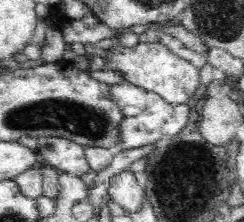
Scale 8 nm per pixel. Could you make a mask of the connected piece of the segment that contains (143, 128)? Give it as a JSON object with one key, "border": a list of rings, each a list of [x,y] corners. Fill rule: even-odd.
{"border":[[[124,81],[122,84],[110,86],[111,99],[118,103],[122,110],[123,120],[121,126],[121,146],[119,150],[141,148],[146,144],[155,144],[161,139],[172,139],[179,134],[188,122],[190,107],[184,104],[173,105],[165,102],[162,96],[149,92]]]}

